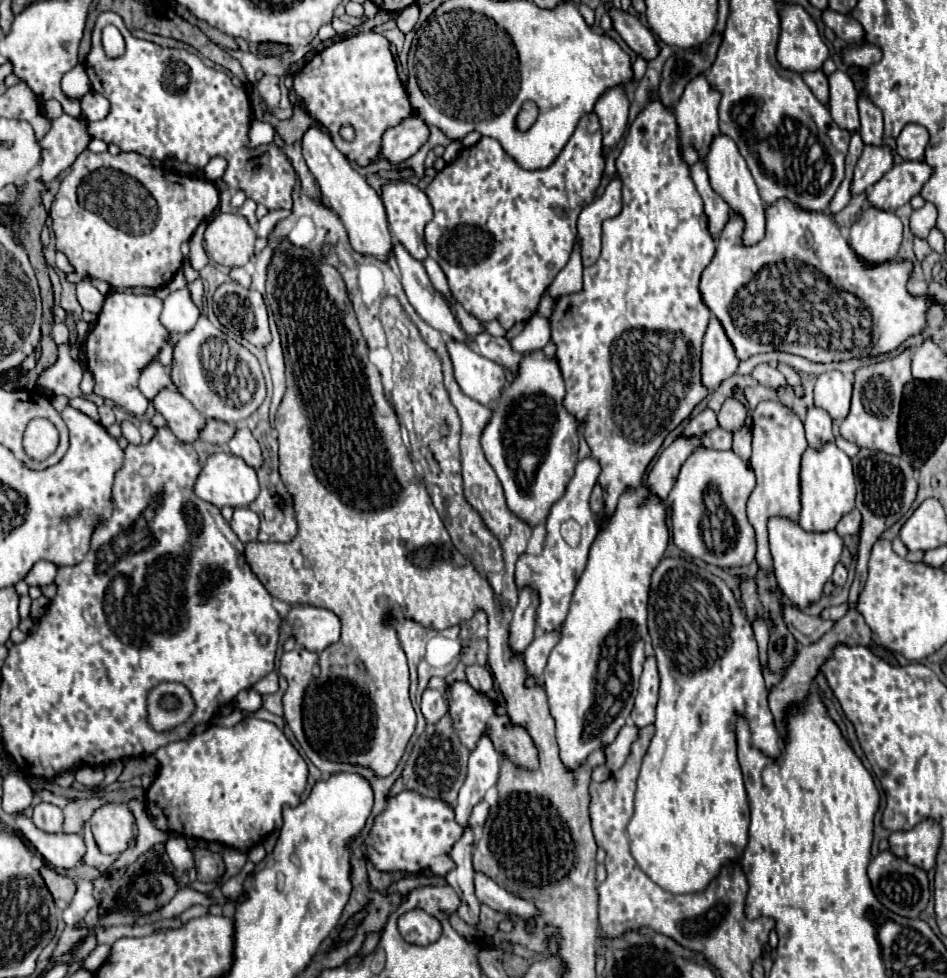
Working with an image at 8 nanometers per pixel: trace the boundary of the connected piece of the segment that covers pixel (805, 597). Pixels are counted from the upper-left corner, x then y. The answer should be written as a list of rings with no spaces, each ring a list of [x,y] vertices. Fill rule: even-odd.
[[[770,518],[768,534],[774,558],[774,574],[782,594],[786,594],[790,602],[800,610],[818,602],[824,594],[824,584],[830,580],[834,566],[840,562],[842,538],[836,532],[804,532],[796,522],[790,522],[788,518]]]

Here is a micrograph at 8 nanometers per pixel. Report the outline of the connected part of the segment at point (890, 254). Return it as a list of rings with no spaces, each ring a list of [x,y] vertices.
[[[864,208],[850,228],[850,244],[868,266],[892,262],[902,244],[902,222],[894,212]]]

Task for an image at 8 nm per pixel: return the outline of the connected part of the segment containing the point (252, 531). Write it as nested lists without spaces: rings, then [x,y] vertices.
[[[234,508],[230,526],[242,542],[254,542],[258,536],[260,520],[258,520],[258,514],[252,512],[250,508]]]

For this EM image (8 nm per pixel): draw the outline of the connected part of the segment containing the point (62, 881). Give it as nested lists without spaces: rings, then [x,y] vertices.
[[[42,866],[42,868],[40,868],[40,874],[42,874],[48,890],[50,890],[52,896],[54,896],[56,906],[58,906],[60,910],[64,910],[64,908],[70,904],[74,892],[76,892],[74,880],[70,880],[68,876],[58,874],[58,872],[56,872],[54,868],[50,868],[50,866]]]

